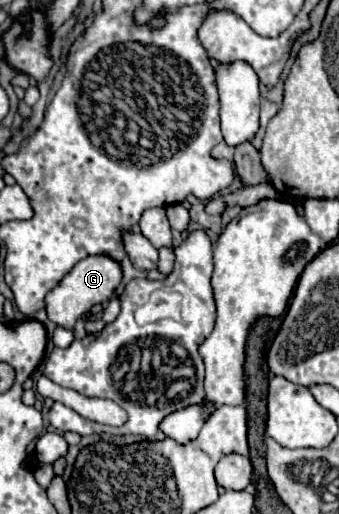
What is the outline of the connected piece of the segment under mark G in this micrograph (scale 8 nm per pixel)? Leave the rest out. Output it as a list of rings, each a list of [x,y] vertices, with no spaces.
[[[94,255],[94,257],[86,257],[82,259],[60,283],[58,287],[54,287],[52,291],[48,291],[46,295],[46,313],[48,313],[48,319],[64,329],[74,329],[76,321],[86,315],[92,305],[96,303],[106,303],[110,301],[110,297],[114,295],[116,287],[120,285],[122,281],[122,269],[120,265],[106,257],[106,255]]]

